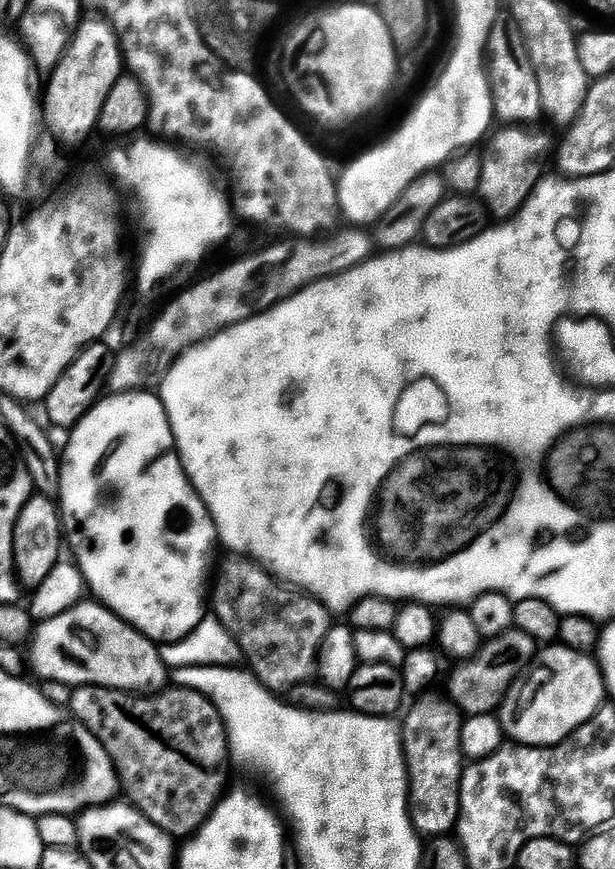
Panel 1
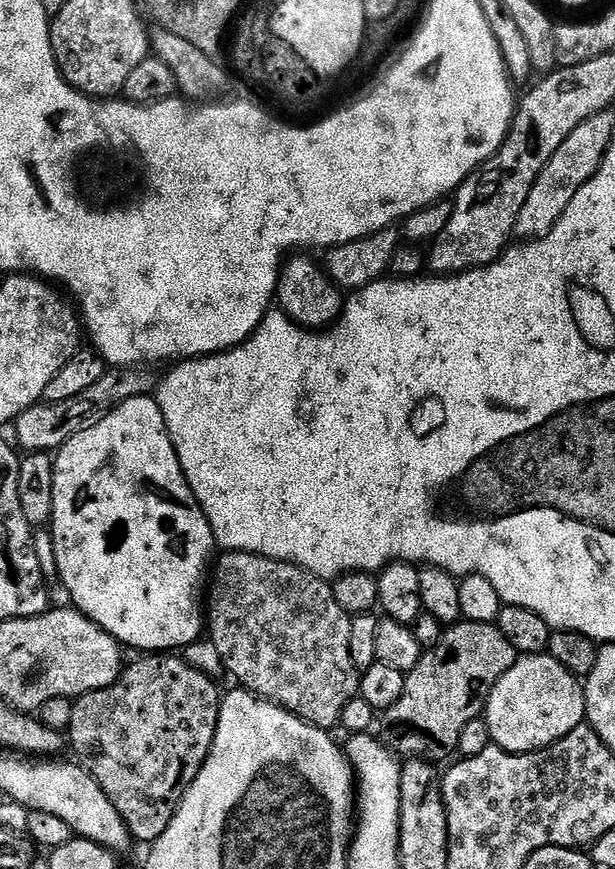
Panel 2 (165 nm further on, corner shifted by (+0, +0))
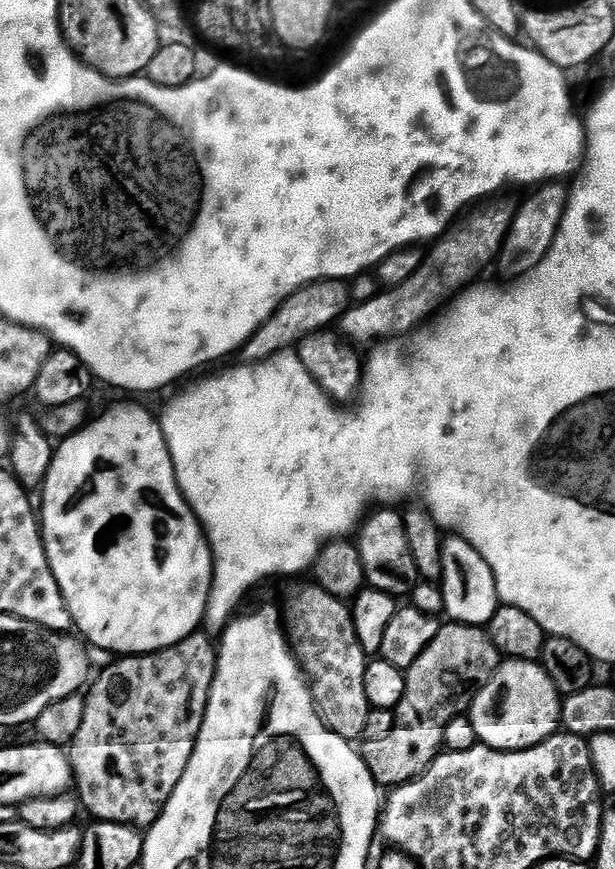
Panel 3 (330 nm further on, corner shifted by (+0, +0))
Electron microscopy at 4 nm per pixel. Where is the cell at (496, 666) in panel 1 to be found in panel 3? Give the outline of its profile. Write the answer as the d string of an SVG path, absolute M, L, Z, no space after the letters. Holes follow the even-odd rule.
M441 623L434 642L406 669L406 694L394 709L396 721L385 736L363 741L362 755L377 785L388 790L421 776L444 748L444 735L454 718L471 709L474 698L500 669L502 657L487 631L474 624Z

